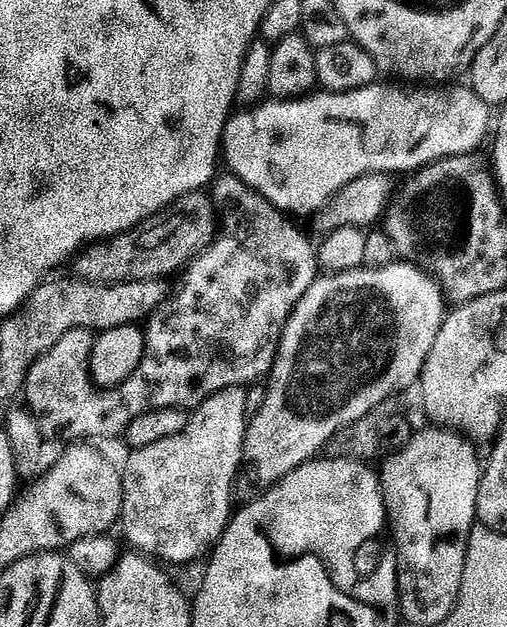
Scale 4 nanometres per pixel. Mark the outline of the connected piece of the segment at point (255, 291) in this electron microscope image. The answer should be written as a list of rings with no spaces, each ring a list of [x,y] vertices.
[[[227,171],[216,176],[213,184],[209,189],[209,196],[215,203],[217,210],[217,236],[211,242],[208,249],[202,249],[201,252],[191,260],[190,265],[182,270],[181,278],[183,282],[179,285],[179,294],[170,302],[172,313],[162,321],[162,316],[155,315],[146,322],[145,332],[147,334],[147,346],[145,347],[145,355],[141,359],[141,363],[137,367],[137,371],[133,371],[133,375],[129,375],[129,379],[123,385],[117,386],[115,389],[102,390],[96,387],[89,380],[89,370],[91,367],[91,349],[88,345],[83,345],[83,337],[79,337],[79,329],[69,331],[63,336],[56,346],[59,353],[55,353],[55,357],[59,357],[59,365],[63,365],[63,373],[67,373],[67,381],[63,381],[63,393],[71,393],[71,413],[75,413],[75,425],[71,425],[71,430],[66,436],[71,439],[90,439],[95,441],[111,441],[114,437],[122,438],[126,434],[129,426],[138,419],[142,413],[150,413],[153,409],[182,409],[184,411],[194,411],[200,405],[205,404],[213,395],[217,395],[226,389],[238,389],[240,387],[250,386],[250,381],[255,381],[258,377],[266,378],[270,374],[271,369],[277,364],[277,358],[281,353],[283,344],[283,335],[287,327],[287,322],[291,320],[297,303],[305,295],[305,291],[309,291],[309,287],[320,276],[319,258],[317,256],[316,246],[311,246],[310,241],[299,231],[294,220],[289,219],[288,214],[283,213],[277,207],[273,207],[273,203],[269,203],[257,191],[253,191],[240,177],[236,177],[234,173]]]

